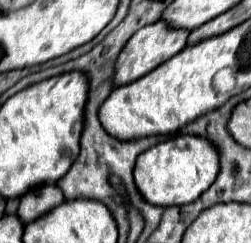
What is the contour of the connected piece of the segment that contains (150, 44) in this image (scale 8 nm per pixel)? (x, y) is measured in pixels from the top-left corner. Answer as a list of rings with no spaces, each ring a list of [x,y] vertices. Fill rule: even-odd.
[[[158,20],[150,26],[144,26],[140,32],[134,34],[134,38],[128,40],[128,46],[124,46],[124,50],[120,52],[120,58],[116,62],[116,78],[114,78],[116,86],[134,82],[138,78],[142,78],[144,74],[148,74],[150,70],[158,68],[160,64],[164,64],[166,60],[170,60],[172,56],[182,52],[186,48],[186,40],[188,40],[188,30],[172,28],[166,20]]]

